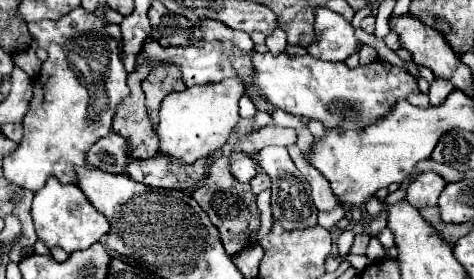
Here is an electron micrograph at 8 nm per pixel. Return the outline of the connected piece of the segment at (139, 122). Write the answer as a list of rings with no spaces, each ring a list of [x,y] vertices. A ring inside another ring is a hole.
[[[142,64],[130,74],[130,94],[116,106],[114,132],[128,140],[130,158],[152,158],[158,152],[158,138],[144,106],[140,82],[148,76],[148,66]]]

